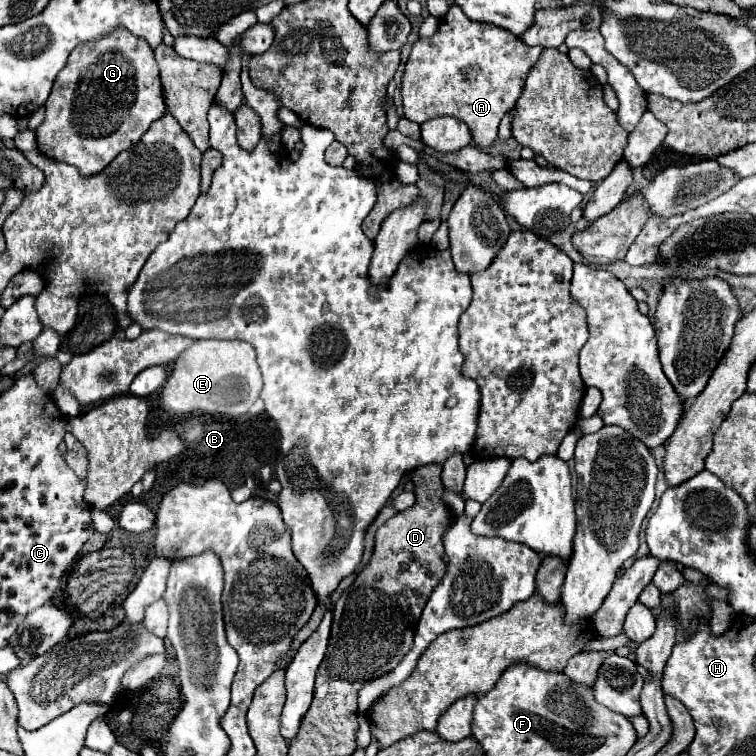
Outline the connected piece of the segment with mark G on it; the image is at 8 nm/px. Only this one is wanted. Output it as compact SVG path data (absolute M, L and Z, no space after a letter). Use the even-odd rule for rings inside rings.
M116 30L90 46L78 46L58 74L46 102L46 116L34 130L38 152L74 164L84 176L98 174L122 150L136 144L154 120L164 116L160 86L158 64L148 42L126 30Z

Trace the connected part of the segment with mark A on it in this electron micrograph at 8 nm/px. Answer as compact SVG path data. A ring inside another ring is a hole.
M454 4L446 12L446 16L440 20L438 32L430 38L420 38L410 52L410 58L406 62L404 80L402 80L404 116L418 124L424 122L420 126L422 142L438 152L456 152L456 150L468 146L470 142L484 148L494 142L494 130L498 130L502 116L506 112L510 112L514 108L516 100L520 98L526 74L540 58L540 52L542 52L540 46L530 48L520 38L510 34L508 30L502 30L494 24L470 20L464 14L464 10Z

